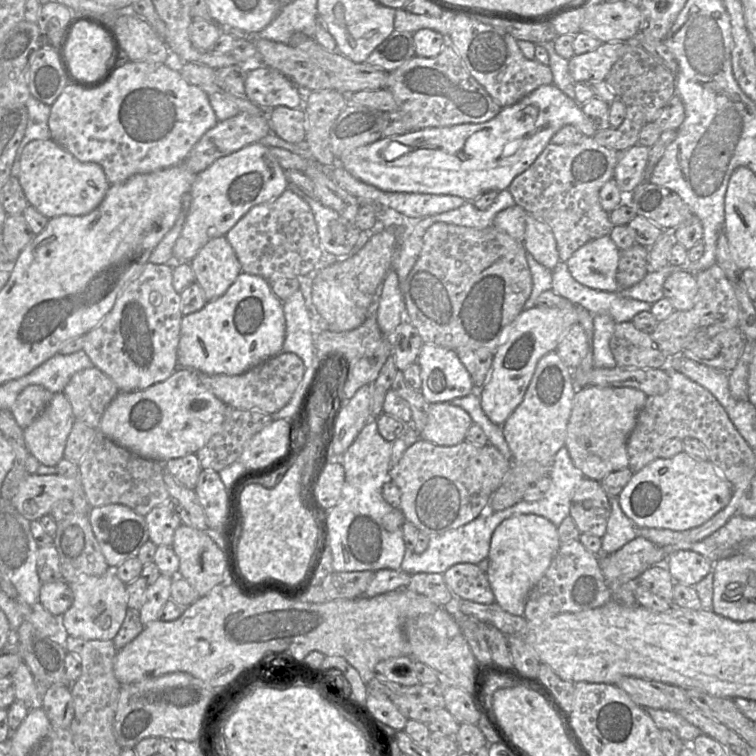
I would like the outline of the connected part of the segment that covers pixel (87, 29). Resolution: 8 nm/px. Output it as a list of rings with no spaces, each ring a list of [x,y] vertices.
[[[85,21],[77,23],[62,46],[63,64],[85,82],[104,82],[117,55],[113,38],[101,28]]]

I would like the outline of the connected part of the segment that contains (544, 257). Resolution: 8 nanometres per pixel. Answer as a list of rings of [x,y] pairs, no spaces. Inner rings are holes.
[[[530,214],[524,218],[522,243],[528,255],[551,270],[560,262],[557,243],[551,228]]]

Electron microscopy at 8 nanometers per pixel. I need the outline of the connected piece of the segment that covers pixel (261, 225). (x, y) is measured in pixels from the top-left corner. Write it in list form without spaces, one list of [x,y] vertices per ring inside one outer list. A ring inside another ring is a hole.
[[[289,188],[278,198],[252,207],[224,237],[233,248],[241,271],[264,279],[312,276],[338,260],[321,245],[309,204]]]

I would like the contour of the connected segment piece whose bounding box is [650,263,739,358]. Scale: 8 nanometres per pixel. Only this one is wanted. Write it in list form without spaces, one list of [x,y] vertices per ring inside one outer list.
[[[716,263],[694,275],[698,289],[694,307],[687,311],[675,310],[669,317],[658,322],[655,330],[650,334],[658,349],[668,358],[682,355],[682,351],[698,337],[714,336],[724,329],[739,326],[739,302],[736,291],[719,264]]]

